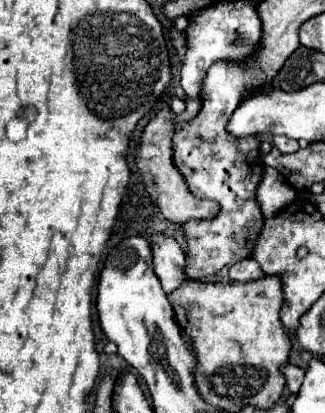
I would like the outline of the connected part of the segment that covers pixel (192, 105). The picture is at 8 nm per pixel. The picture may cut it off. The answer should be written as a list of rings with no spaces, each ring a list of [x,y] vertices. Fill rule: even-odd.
[[[185,96],[183,102],[185,102],[185,112],[181,114],[181,120],[191,120],[191,118],[195,118],[195,114],[197,114],[199,108],[201,108],[201,104],[199,104],[195,98],[189,98],[189,96]]]

